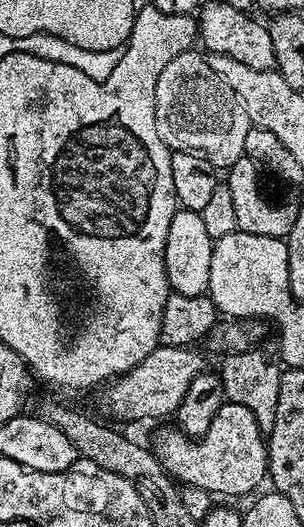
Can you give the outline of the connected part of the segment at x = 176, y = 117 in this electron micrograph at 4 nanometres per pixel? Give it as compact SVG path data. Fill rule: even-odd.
M192 49L175 56L175 60L171 60L171 64L167 64L159 75L159 84L155 84L155 128L159 131L159 140L163 140L170 151L191 152L206 158L215 168L228 168L243 157L251 123L243 104L235 92L227 88L223 76L212 70L204 53L197 53L196 49Z

